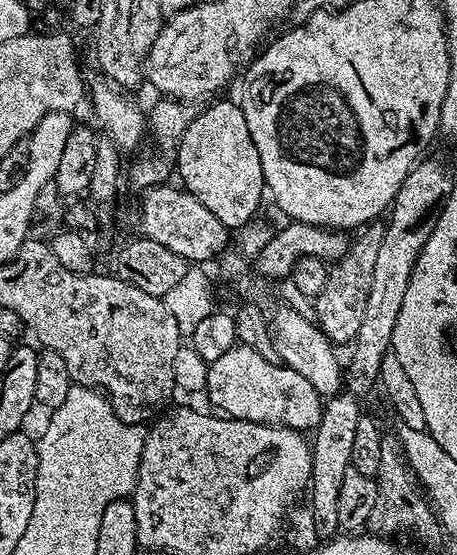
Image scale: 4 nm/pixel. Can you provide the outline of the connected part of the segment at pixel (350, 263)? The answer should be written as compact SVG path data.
M382 222L368 223L354 236L356 239L350 240L347 252L338 261L330 264L325 289L321 289L321 293L313 300L314 322L318 323L332 344L350 344L357 337L357 329L361 329L365 304L369 298L369 285L373 285L373 268L381 246L383 228Z

